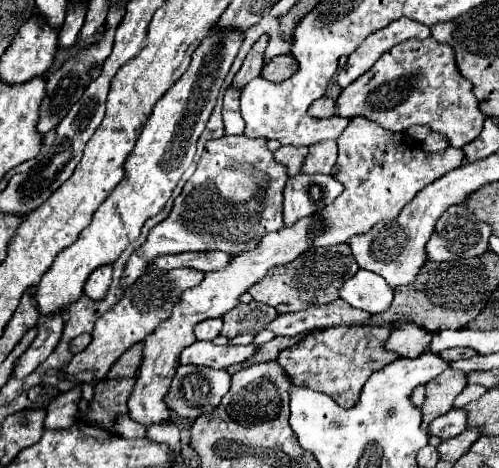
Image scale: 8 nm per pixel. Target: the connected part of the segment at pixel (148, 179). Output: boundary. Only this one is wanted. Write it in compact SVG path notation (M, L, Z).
M210 31L210 35L204 37L204 41L192 53L186 73L156 103L132 153L128 155L128 161L124 163L124 179L94 213L88 229L84 229L84 233L80 233L80 237L68 249L56 255L56 261L36 287L34 297L44 317L68 309L68 305L82 295L88 275L100 265L114 263L120 253L134 239L138 239L144 221L162 211L172 189L194 159L196 141L210 119L220 85L228 75L234 57L238 55L244 35L246 33L228 33L228 37L212 37Z

